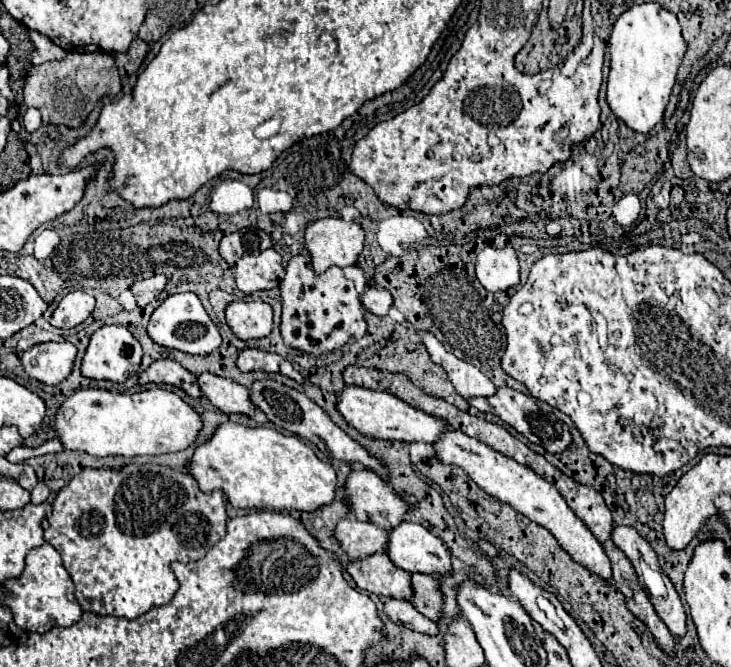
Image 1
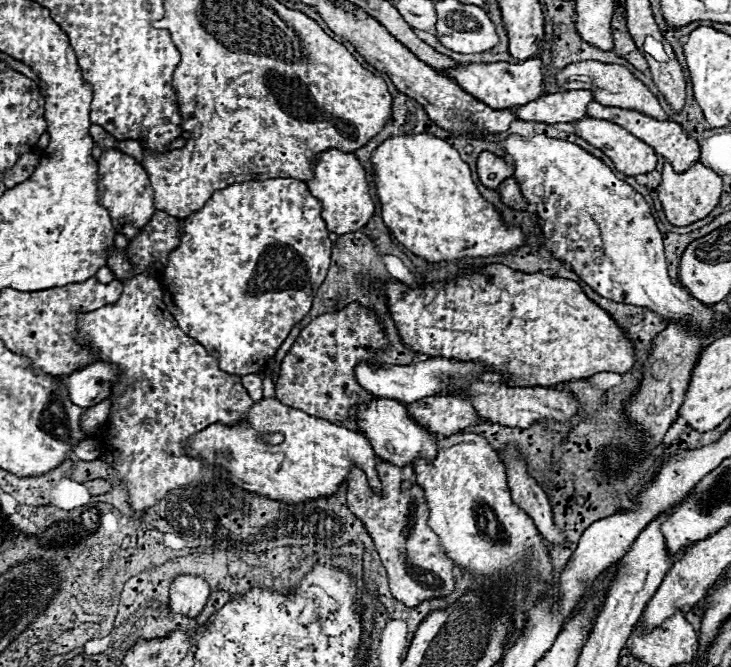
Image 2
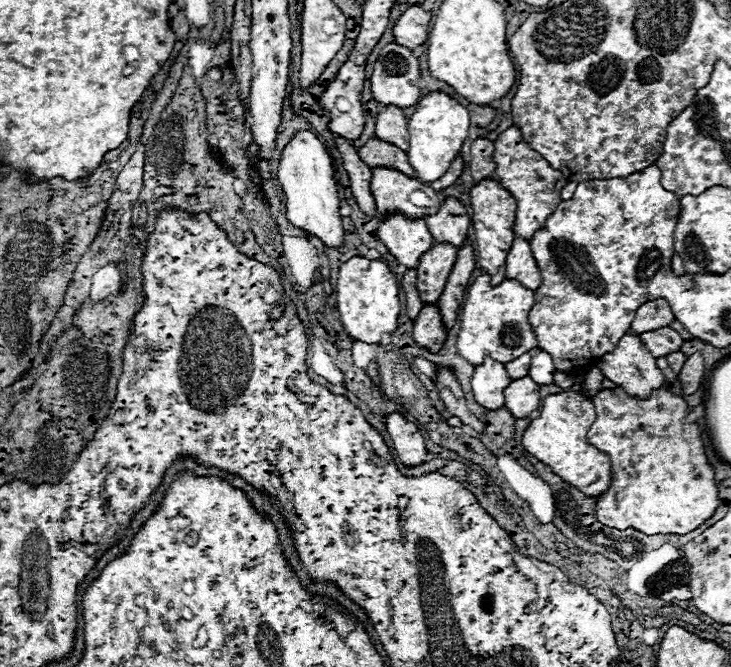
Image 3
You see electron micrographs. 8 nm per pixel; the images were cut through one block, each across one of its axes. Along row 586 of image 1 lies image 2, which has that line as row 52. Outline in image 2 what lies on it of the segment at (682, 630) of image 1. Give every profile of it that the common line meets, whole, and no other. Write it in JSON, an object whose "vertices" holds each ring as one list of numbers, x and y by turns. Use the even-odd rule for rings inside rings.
{"vertices":[[662,40,666,52,668,52,668,62,656,62,656,60,648,60,650,64,650,72,652,78,658,86,658,90,666,96,666,100,670,102,670,108,674,112,680,112,684,106,684,90,686,90,686,82,684,82,684,74,682,74,682,66,676,60,676,54,672,50,672,46]]}

